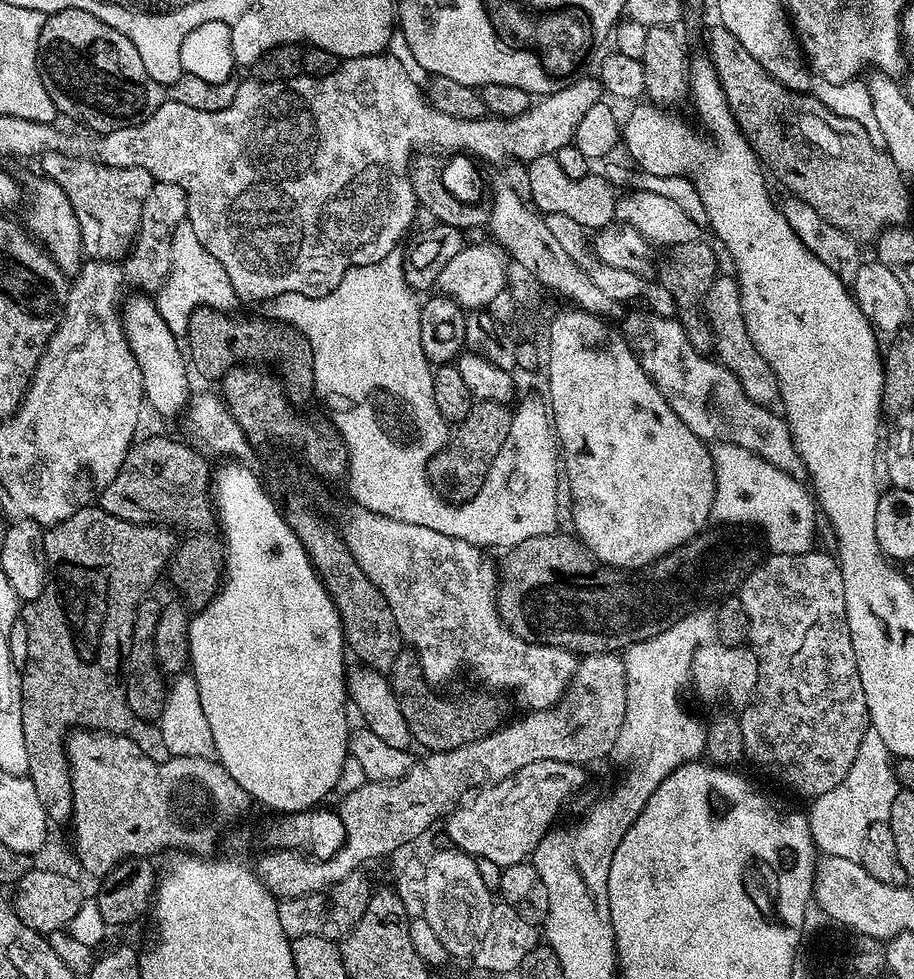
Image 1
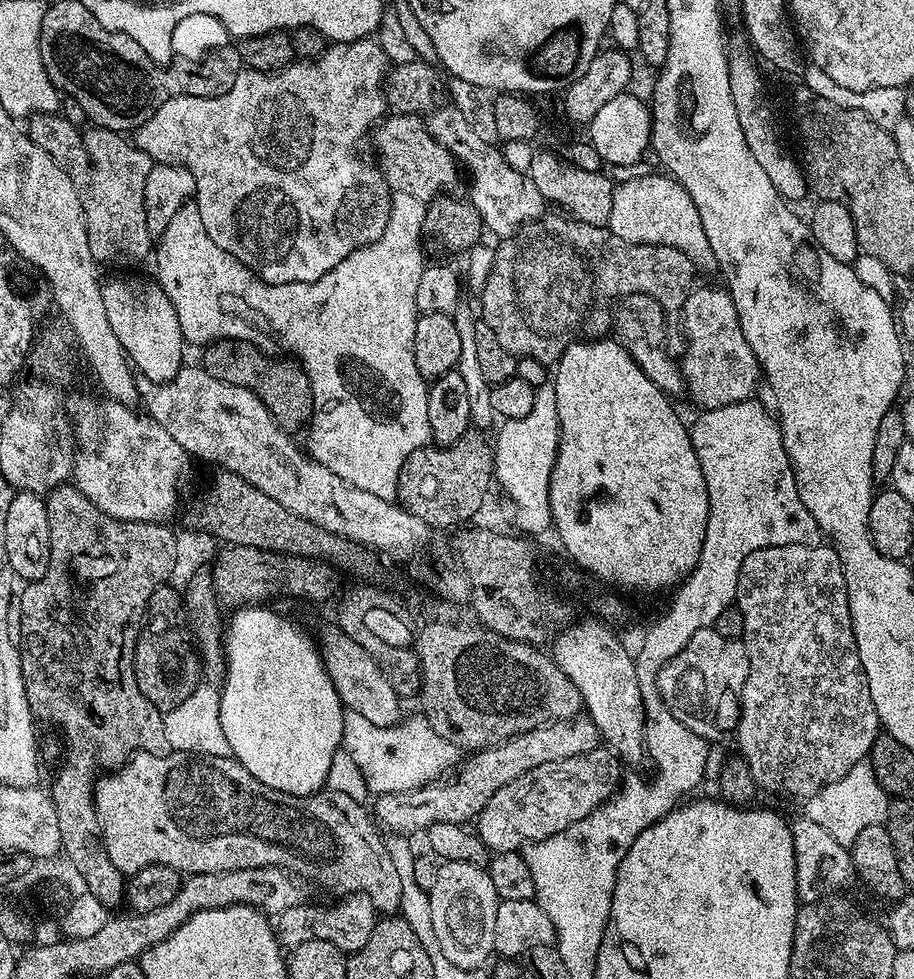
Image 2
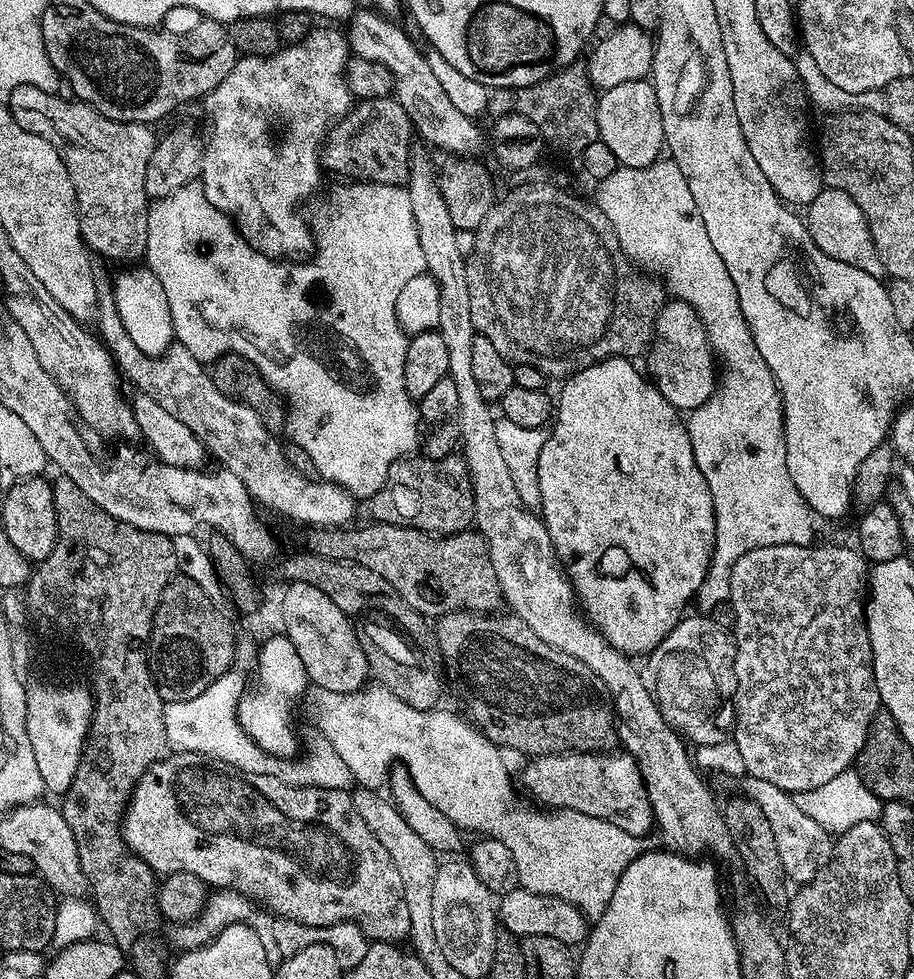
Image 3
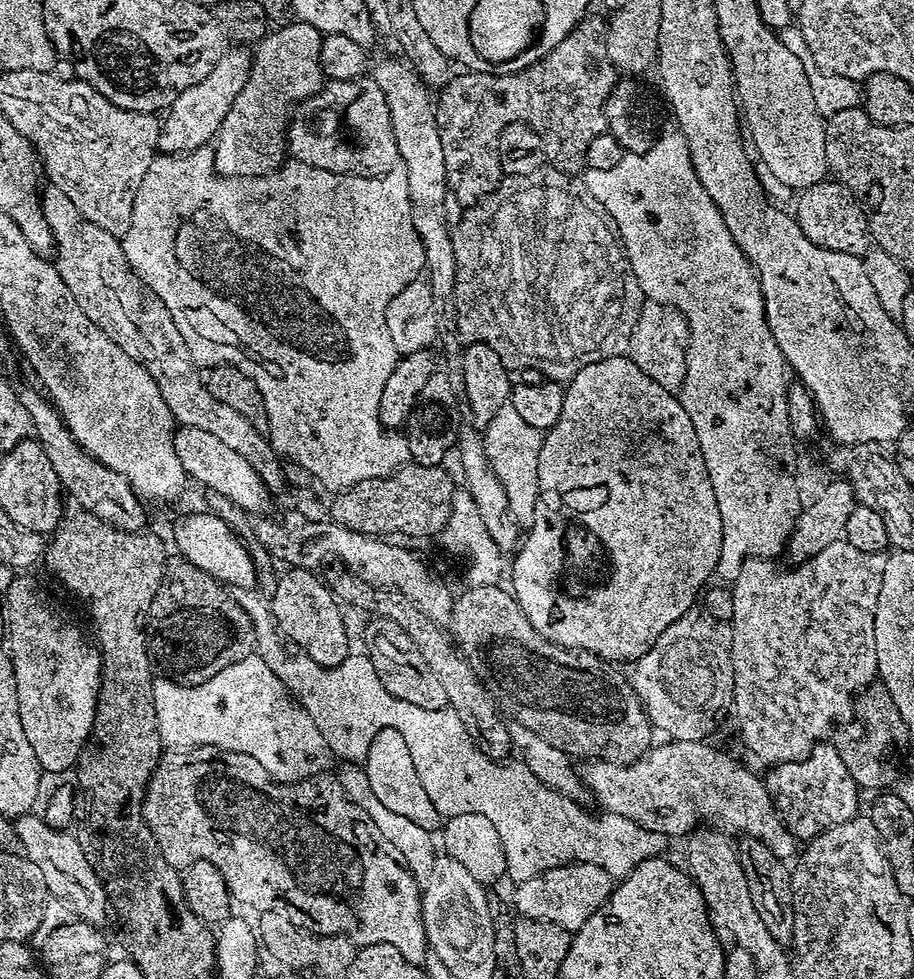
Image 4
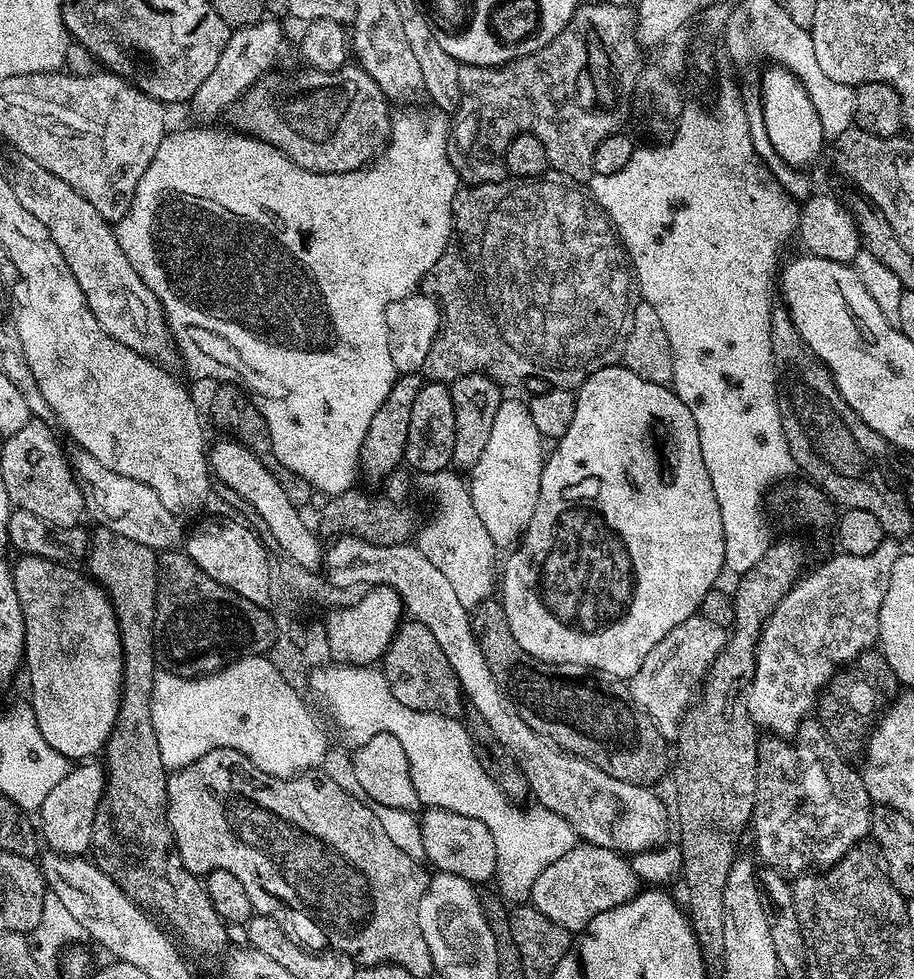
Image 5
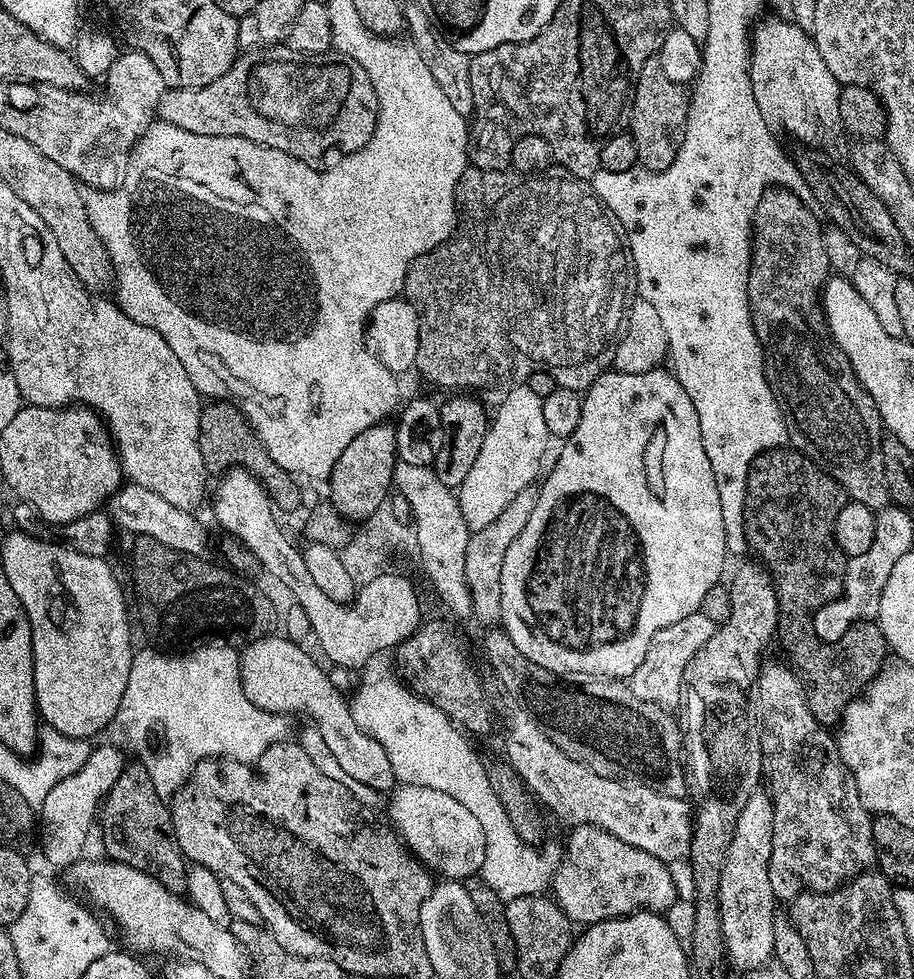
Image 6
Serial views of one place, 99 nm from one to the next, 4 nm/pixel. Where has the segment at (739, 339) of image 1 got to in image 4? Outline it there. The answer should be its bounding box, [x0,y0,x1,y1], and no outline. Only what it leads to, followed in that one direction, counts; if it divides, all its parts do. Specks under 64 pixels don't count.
[626,299,688,393]

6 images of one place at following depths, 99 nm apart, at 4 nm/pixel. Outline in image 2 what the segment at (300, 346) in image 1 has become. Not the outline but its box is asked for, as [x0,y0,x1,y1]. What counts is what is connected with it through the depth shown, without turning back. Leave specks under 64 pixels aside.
[202,340,314,434]

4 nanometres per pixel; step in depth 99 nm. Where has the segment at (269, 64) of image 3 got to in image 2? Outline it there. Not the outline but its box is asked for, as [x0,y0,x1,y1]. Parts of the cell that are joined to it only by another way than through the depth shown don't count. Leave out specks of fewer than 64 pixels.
[134,38,392,284]

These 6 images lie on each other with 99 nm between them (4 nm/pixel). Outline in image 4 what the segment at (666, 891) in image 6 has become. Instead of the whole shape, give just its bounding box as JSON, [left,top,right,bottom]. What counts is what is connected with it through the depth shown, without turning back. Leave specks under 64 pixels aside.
[514,864,614,934]

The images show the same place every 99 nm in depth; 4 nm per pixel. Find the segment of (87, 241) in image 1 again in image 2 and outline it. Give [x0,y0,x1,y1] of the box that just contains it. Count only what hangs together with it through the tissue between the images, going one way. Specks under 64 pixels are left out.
[26,112,154,270]

